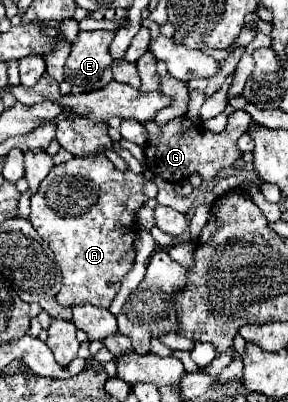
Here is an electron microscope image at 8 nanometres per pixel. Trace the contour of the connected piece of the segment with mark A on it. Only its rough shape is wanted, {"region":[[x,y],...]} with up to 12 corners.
{"region":[[57,165],[29,221],[57,303],[107,309],[133,269],[145,177]]}

